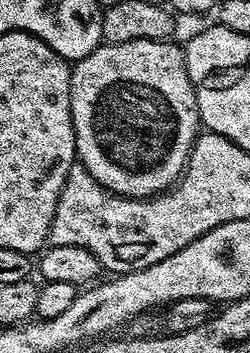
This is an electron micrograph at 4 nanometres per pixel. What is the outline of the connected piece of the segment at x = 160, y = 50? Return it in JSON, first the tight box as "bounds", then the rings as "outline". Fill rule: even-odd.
{"bounds":[70,39,201,197],"outline":[[[134,39],[130,43],[118,43],[117,45],[109,45],[102,43],[93,53],[86,55],[81,61],[75,62],[71,66],[72,78],[70,79],[70,111],[72,112],[72,122],[74,123],[74,135],[76,136],[76,155],[79,164],[86,167],[86,171],[90,171],[90,175],[98,181],[102,187],[106,187],[112,193],[117,193],[123,197],[154,197],[158,193],[163,193],[172,188],[180,179],[181,173],[184,171],[185,165],[188,163],[188,156],[192,150],[192,144],[196,142],[198,134],[201,132],[200,116],[198,115],[198,103],[196,102],[196,88],[190,83],[188,72],[186,71],[186,59],[184,58],[184,50],[178,44],[175,45],[175,40],[169,39],[166,41],[151,41],[150,39]]]}

